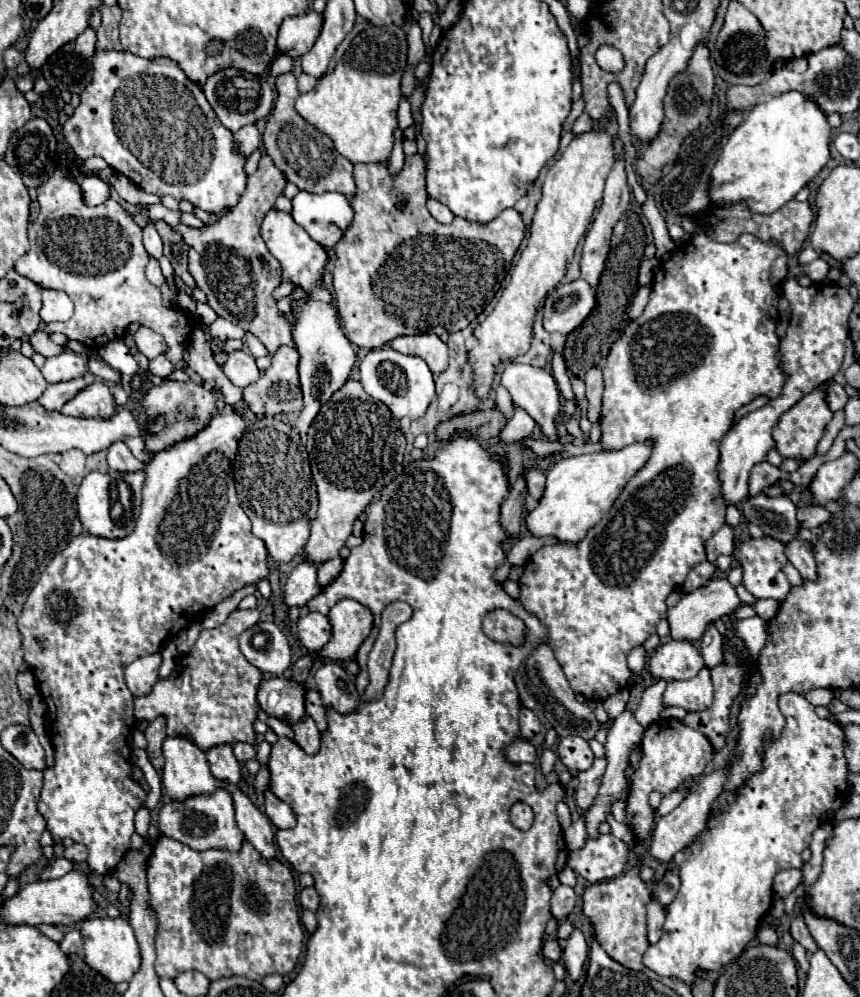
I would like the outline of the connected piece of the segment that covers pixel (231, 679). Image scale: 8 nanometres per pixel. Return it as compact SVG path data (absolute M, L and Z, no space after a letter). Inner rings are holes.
M235 609L219 627L203 629L193 649L185 655L185 663L177 663L167 679L157 681L151 695L135 699L135 719L151 721L167 715L167 735L189 737L201 751L237 741L253 745L253 723L259 711L257 689L263 673L243 657L237 639L257 621L257 609Z

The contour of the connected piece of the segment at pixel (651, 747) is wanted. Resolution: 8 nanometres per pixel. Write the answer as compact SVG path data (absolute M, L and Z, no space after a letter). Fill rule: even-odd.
M661 719L645 731L641 741L641 755L639 771L631 777L631 789L627 797L627 825L633 829L637 841L645 841L655 823L655 809L649 807L647 799L649 793L657 789L667 795L671 793L671 787L683 783L685 777L699 777L705 771L707 761L713 759L713 747L703 733L683 725L679 719Z

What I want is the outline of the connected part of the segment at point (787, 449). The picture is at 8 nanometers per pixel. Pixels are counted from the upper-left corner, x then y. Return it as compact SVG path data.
M829 381L821 383L815 387L811 393L807 393L799 403L795 403L789 411L785 411L779 419L779 423L773 429L773 439L775 439L775 449L783 457L799 457L799 459L811 459L815 455L815 447L819 439L823 437L825 425L831 421L833 413L827 405L827 385Z

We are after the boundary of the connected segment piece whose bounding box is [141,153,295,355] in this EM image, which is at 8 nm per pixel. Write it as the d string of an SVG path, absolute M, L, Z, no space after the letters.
M265 153L257 171L249 177L247 191L243 193L239 205L221 215L213 225L191 229L181 223L181 211L169 211L161 203L141 207L145 217L151 221L167 221L183 235L185 243L189 245L189 273L193 275L197 287L207 293L213 311L219 317L239 323L245 331L253 333L271 355L283 345L295 345L293 323L277 309L277 301L273 299L273 291L281 285L281 265L269 253L259 233L263 217L275 207L275 201L279 195L283 195L285 185L287 179L283 171L279 171L273 159Z

